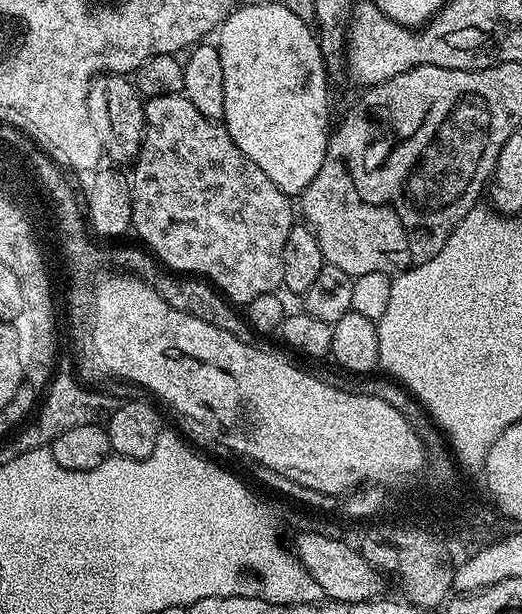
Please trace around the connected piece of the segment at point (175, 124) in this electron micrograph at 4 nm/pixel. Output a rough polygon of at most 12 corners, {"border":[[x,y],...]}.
{"border":[[184,94],[144,101],[132,231],[234,305],[295,208]]}

